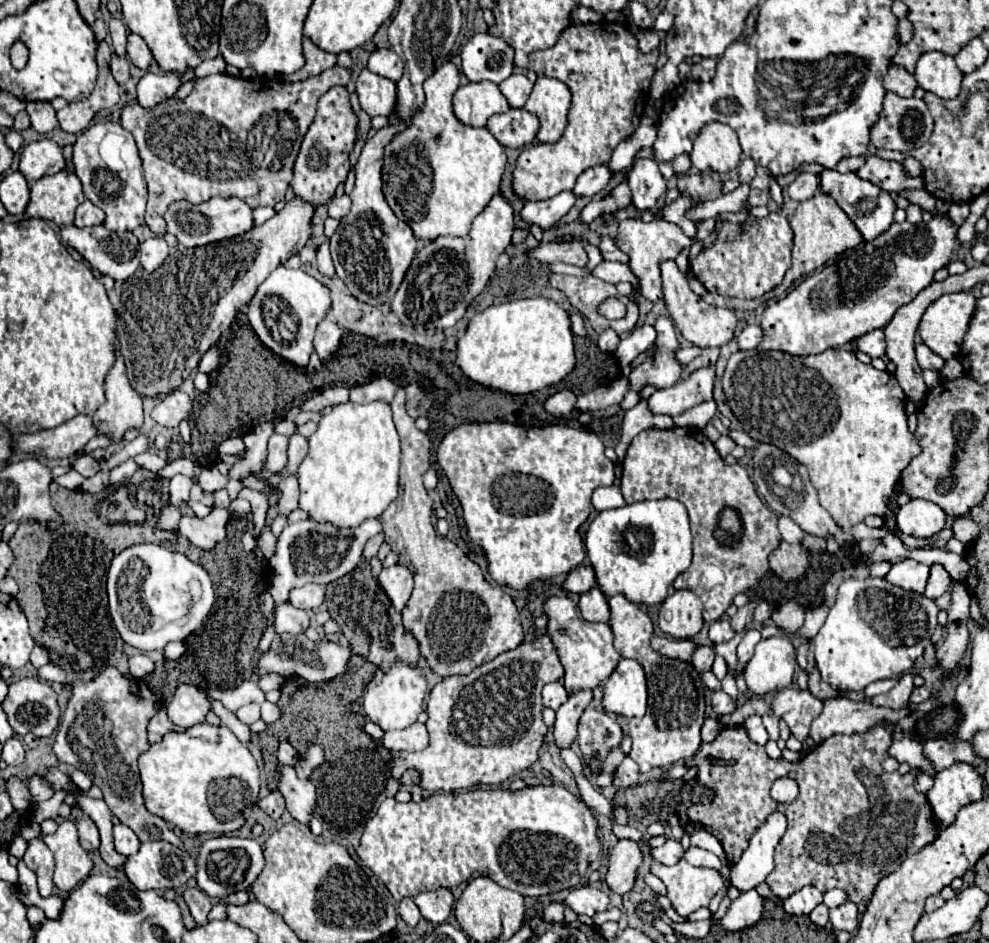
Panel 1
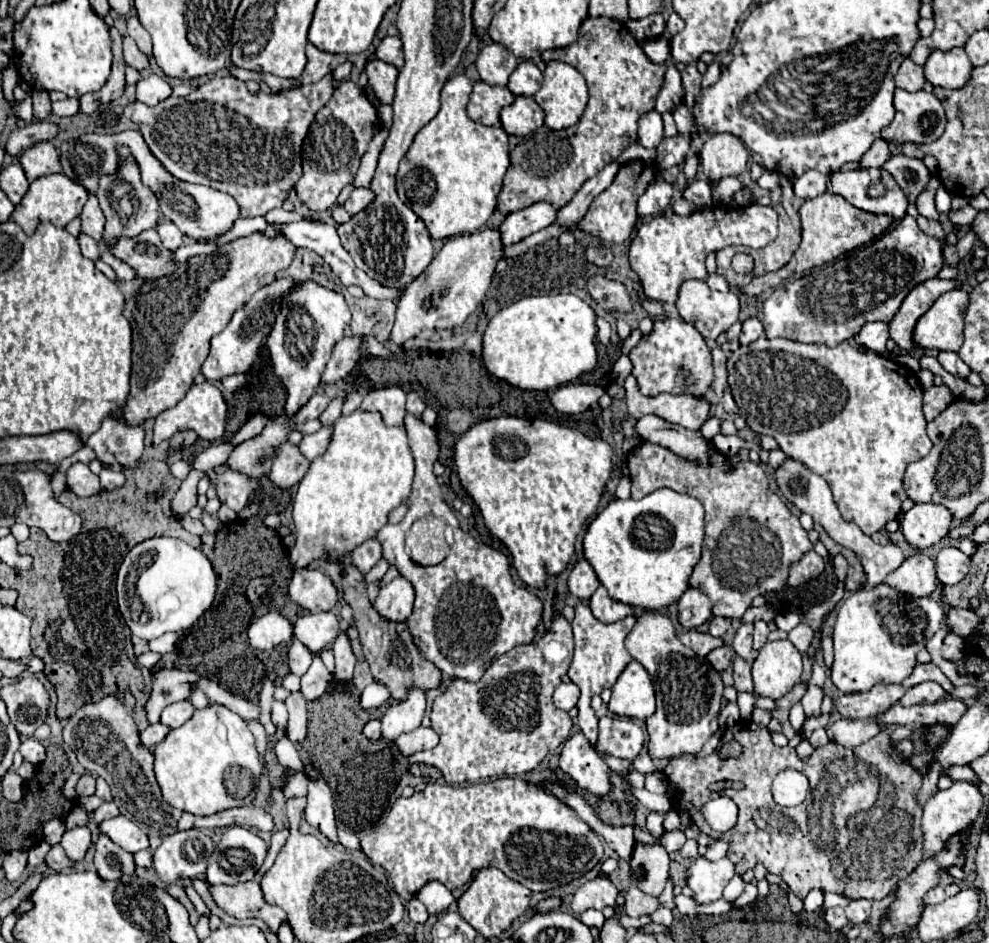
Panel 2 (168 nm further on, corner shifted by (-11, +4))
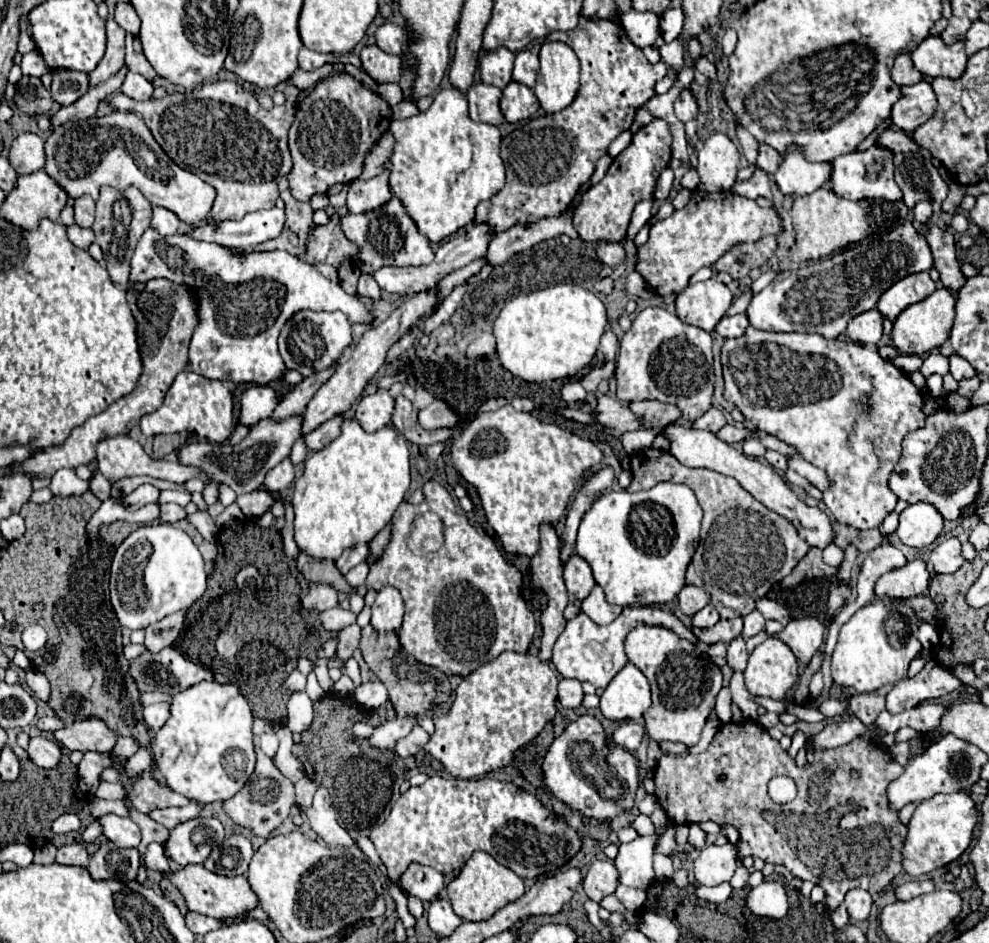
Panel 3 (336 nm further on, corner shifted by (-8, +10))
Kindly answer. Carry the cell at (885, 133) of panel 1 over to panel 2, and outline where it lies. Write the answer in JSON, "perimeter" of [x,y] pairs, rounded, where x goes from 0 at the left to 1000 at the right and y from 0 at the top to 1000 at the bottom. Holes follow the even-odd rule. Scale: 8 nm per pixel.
{"perimeter":[[[905,94],[905,116],[907,122],[903,126],[903,130],[899,135],[893,137],[891,145],[897,152],[941,152],[945,150],[953,139],[956,139],[956,118],[949,109],[949,105],[943,99],[937,97],[913,97],[913,94]]]}

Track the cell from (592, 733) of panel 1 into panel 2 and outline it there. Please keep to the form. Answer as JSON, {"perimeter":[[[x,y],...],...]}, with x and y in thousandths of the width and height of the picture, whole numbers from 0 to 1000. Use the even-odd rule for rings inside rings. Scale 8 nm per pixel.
{"perimeter":[[[608,760],[606,762],[606,786],[604,796],[620,803],[642,805],[650,794],[652,777],[636,760]]]}

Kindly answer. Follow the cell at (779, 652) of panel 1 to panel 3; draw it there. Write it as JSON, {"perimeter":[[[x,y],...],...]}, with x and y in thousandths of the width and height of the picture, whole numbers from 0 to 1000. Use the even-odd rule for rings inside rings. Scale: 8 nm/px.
{"perimeter":[[[777,676],[768,682],[756,697],[756,707],[752,709],[752,720],[758,737],[772,737],[779,741],[793,741],[797,731],[807,722],[807,701],[801,688],[785,676]]]}

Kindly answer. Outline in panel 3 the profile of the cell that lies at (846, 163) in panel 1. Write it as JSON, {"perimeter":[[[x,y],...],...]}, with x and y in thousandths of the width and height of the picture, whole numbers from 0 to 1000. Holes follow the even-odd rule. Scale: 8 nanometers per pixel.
{"perimeter":[[[894,137],[888,145],[886,145],[886,154],[892,158],[898,158],[902,162],[916,162],[916,160],[928,160],[928,156],[924,154],[924,150],[920,150],[920,145],[916,141],[912,141],[910,137]]]}

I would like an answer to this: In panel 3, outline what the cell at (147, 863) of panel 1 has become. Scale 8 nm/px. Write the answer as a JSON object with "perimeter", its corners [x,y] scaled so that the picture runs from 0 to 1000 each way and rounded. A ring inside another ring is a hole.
{"perimeter":[[[198,866],[178,875],[166,892],[166,907],[182,917],[206,915],[216,896],[224,896],[226,877],[220,869]]]}

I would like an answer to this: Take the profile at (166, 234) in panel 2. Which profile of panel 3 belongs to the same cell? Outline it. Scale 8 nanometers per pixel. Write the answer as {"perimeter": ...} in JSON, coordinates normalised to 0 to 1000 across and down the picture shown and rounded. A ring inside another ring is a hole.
{"perimeter":[[[156,222],[156,230],[154,230],[154,243],[158,243],[164,251],[172,251],[178,249],[182,241],[180,230],[176,230],[176,226],[172,226],[170,222]]]}

